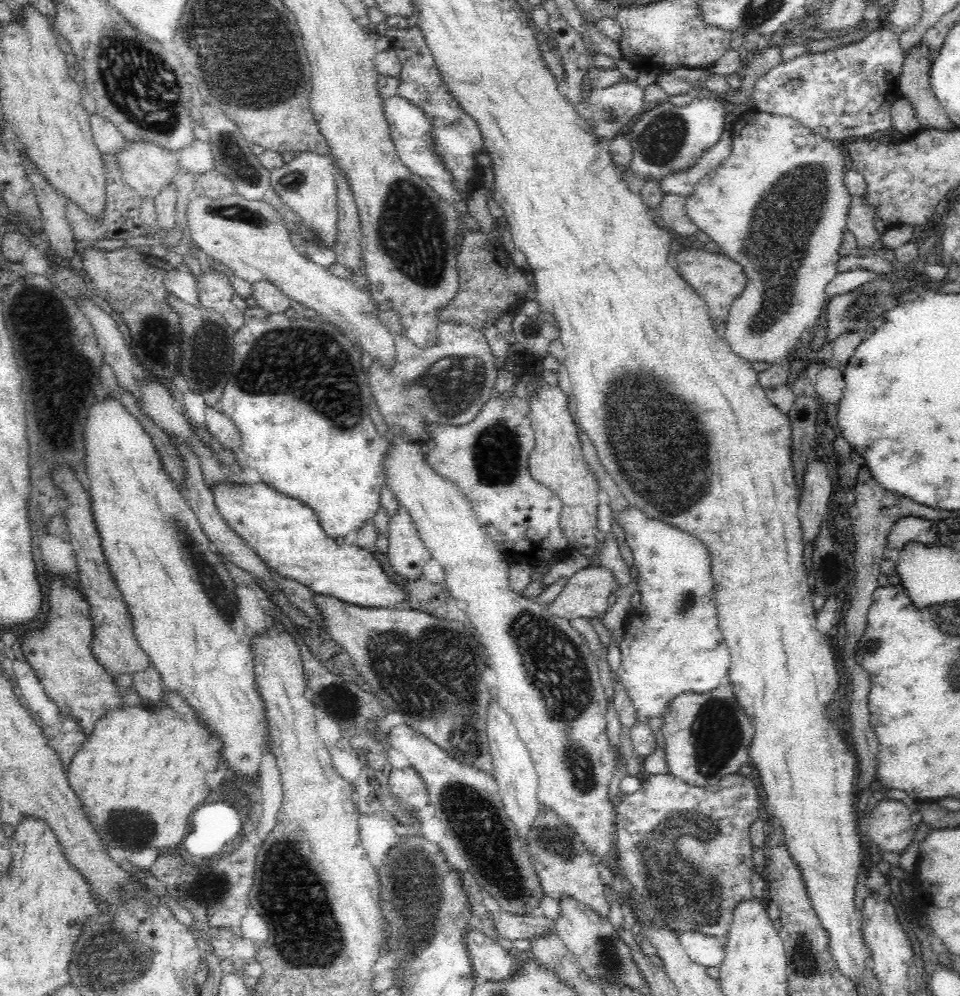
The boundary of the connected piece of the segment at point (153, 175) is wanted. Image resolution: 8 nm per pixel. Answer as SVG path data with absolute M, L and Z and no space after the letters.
M127 140L126 146L116 150L112 153L116 163L118 163L118 169L122 173L122 181L134 189L137 196L149 202L156 202L158 194L162 192L162 189L166 187L174 187L174 191L178 193L176 186L176 175L182 170L179 164L178 154L174 151L166 150L165 148L159 147L156 144L147 143L144 140Z

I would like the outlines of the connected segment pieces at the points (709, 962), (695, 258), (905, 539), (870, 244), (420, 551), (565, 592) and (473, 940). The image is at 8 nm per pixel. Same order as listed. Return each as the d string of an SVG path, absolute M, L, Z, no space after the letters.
M679 932L679 942L692 962L706 968L718 967L725 957L723 939L701 932Z
M693 248L677 254L677 272L701 296L707 304L708 312L714 325L726 322L728 312L734 299L741 295L746 286L746 275L741 264L733 261L725 253L710 254L704 248Z
M909 516L897 520L887 536L887 548L901 551L905 544L912 540L928 546L938 539L936 530L937 526L934 526L934 522L922 517Z
M851 194L846 214L846 228L855 236L857 253L862 254L869 249L874 250L879 247L878 240L881 234L874 228L877 216L857 194Z
M401 506L399 512L389 520L389 533L390 549L386 555L392 565L392 575L406 583L417 581L422 575L422 566L431 559L431 554L420 539L412 517Z
M589 565L568 578L558 596L544 608L550 614L569 621L603 616L610 594L619 584L611 570L601 565Z
M470 924L466 932L470 963L474 965L480 980L504 980L518 970L518 961L500 946L497 940L485 936L482 929Z

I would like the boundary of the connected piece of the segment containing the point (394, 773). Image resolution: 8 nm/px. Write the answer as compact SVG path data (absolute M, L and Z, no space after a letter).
M411 765L402 769L392 768L389 774L389 786L398 800L414 806L415 810L420 810L428 804L429 792L426 792L425 782Z

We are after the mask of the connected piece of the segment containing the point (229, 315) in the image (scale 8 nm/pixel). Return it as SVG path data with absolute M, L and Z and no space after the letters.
M210 269L202 273L202 276L195 282L201 306L205 310L220 313L234 330L244 324L243 311L232 303L233 288L224 274Z

